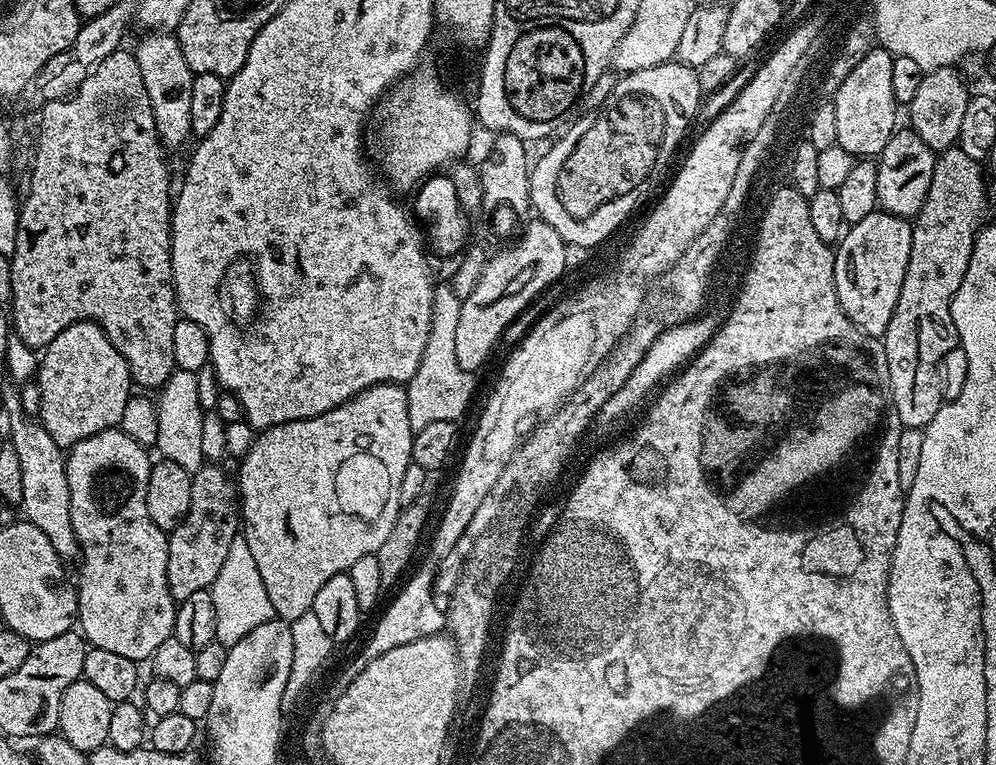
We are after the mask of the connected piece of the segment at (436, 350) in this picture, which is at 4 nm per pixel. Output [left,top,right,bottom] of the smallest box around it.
[405,281,475,431]

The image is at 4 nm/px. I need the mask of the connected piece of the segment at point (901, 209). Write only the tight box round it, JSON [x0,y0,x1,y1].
[876,126,937,218]

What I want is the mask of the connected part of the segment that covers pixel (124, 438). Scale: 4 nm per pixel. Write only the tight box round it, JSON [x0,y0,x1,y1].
[66,427,177,662]

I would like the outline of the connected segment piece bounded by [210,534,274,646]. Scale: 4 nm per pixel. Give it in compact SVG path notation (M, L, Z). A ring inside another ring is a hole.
M237 534L234 542L230 542L230 554L226 554L226 562L222 562L222 570L218 570L218 578L214 578L210 589L214 598L214 618L216 619L215 641L230 646L238 642L254 626L262 626L262 622L273 619L270 598L266 598L266 586L262 586L262 577L258 574L258 566L250 554L250 546L246 546L246 538Z

